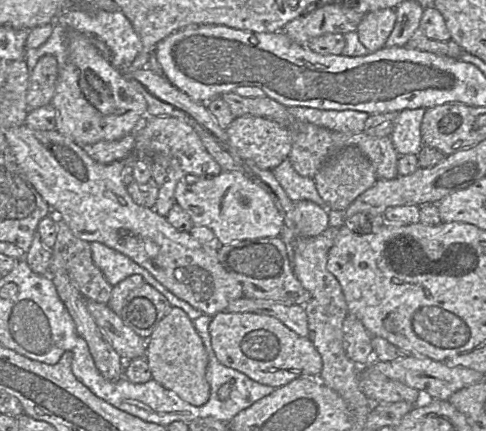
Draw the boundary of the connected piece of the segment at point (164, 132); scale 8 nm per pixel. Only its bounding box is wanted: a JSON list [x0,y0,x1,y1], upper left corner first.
[134,116,223,217]

